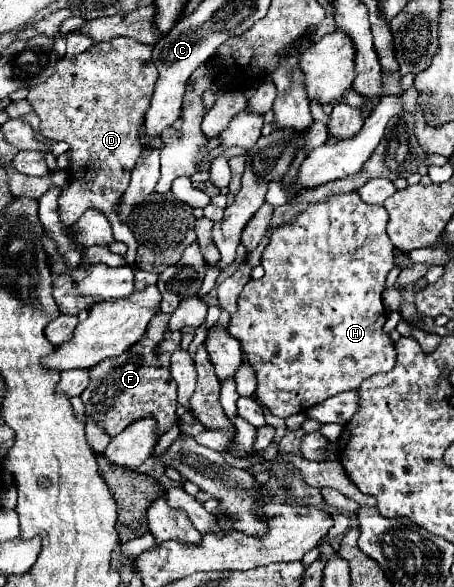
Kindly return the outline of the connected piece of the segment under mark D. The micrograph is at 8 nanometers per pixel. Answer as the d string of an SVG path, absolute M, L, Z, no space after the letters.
M115 38L107 42L97 42L93 44L87 52L73 56L71 60L63 58L55 66L55 74L49 76L43 84L35 84L35 88L29 88L27 102L33 106L35 114L41 118L41 132L47 138L53 138L57 142L67 142L71 146L71 180L69 186L63 188L59 196L59 216L65 226L73 226L85 210L97 208L101 210L111 226L113 226L113 236L117 242L127 244L127 254L125 260L129 266L135 268L135 252L137 252L137 242L123 222L119 222L119 214L115 212L117 200L123 196L129 184L131 170L135 168L137 158L143 152L143 146L139 142L139 126L145 120L145 112L149 108L153 88L157 82L157 68L151 60L151 50L153 46L141 44L131 38Z

